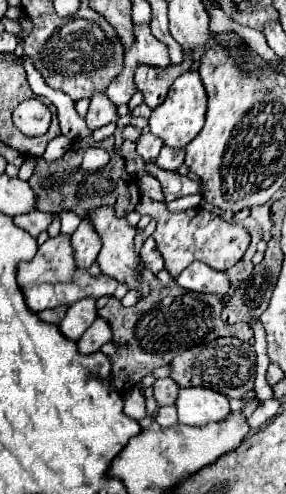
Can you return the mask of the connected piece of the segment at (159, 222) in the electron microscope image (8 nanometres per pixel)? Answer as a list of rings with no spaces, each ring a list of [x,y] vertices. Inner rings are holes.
[[[142,197],[142,201],[138,203],[136,209],[138,209],[138,213],[146,213],[156,219],[156,231],[152,237],[164,257],[168,273],[174,277],[178,277],[182,273],[182,269],[186,269],[196,259],[204,261],[206,265],[210,265],[214,269],[228,269],[242,259],[242,255],[246,253],[246,249],[250,245],[250,235],[244,227],[226,223],[222,217],[218,217],[210,211],[204,211],[202,207],[172,213],[166,209],[166,205],[162,205],[162,203],[154,205],[152,201]]]

